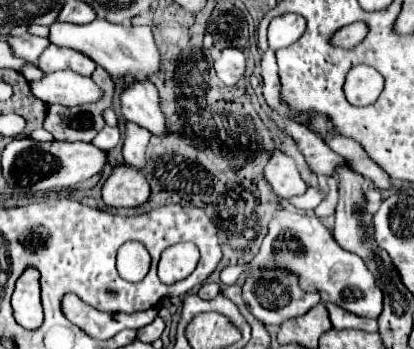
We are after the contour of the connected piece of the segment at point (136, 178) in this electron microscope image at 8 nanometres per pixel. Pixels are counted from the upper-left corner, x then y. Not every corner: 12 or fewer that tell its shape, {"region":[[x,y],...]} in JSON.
{"region":[[120,165],[106,179],[108,207],[140,207],[150,185],[140,171]]}

